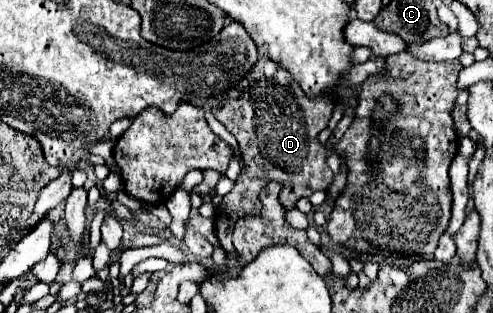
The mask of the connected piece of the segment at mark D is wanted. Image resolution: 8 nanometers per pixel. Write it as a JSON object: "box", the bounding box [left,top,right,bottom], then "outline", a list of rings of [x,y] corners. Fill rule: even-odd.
{"box":[212,68,334,252],"outline":[[[278,68],[272,78],[258,78],[248,92],[240,94],[240,98],[212,108],[218,122],[222,122],[238,140],[242,160],[246,164],[246,170],[236,178],[234,188],[222,198],[214,218],[216,236],[226,252],[234,250],[232,230],[236,220],[250,214],[250,210],[258,210],[258,192],[270,180],[286,182],[280,194],[280,202],[286,206],[286,210],[296,208],[300,198],[308,198],[316,190],[328,190],[334,174],[326,164],[326,148],[320,144],[318,134],[328,126],[332,110],[334,100],[328,94],[308,98],[300,84],[296,84],[292,74],[288,74],[284,68]],[[244,200],[248,202],[248,208],[244,208]]]}

